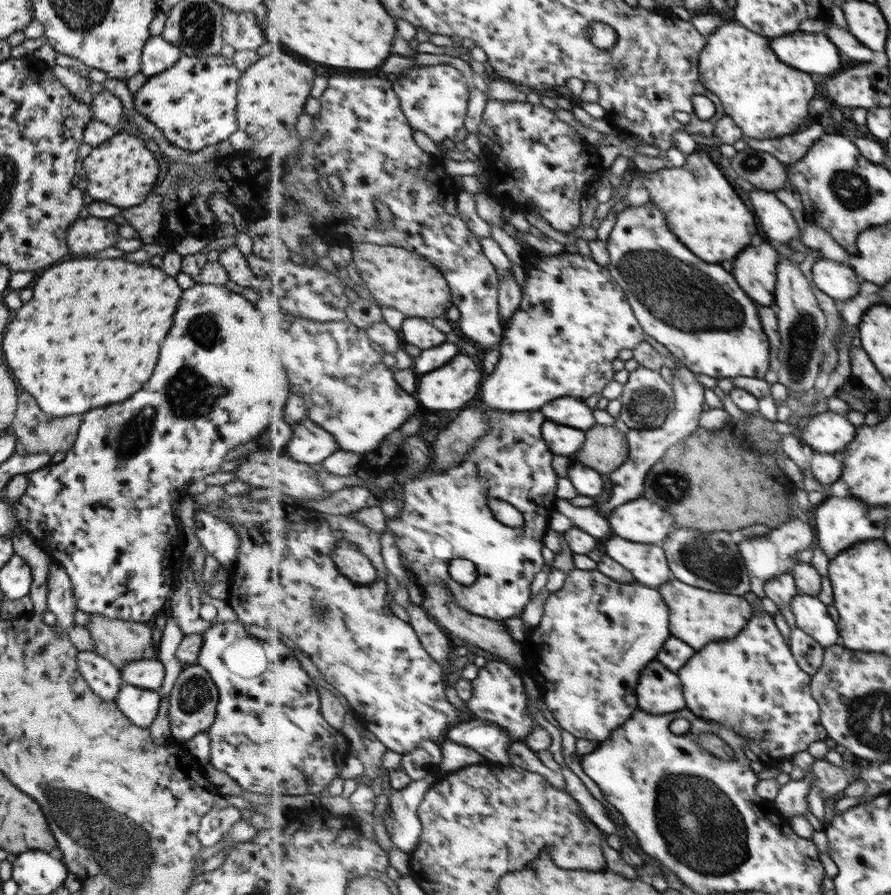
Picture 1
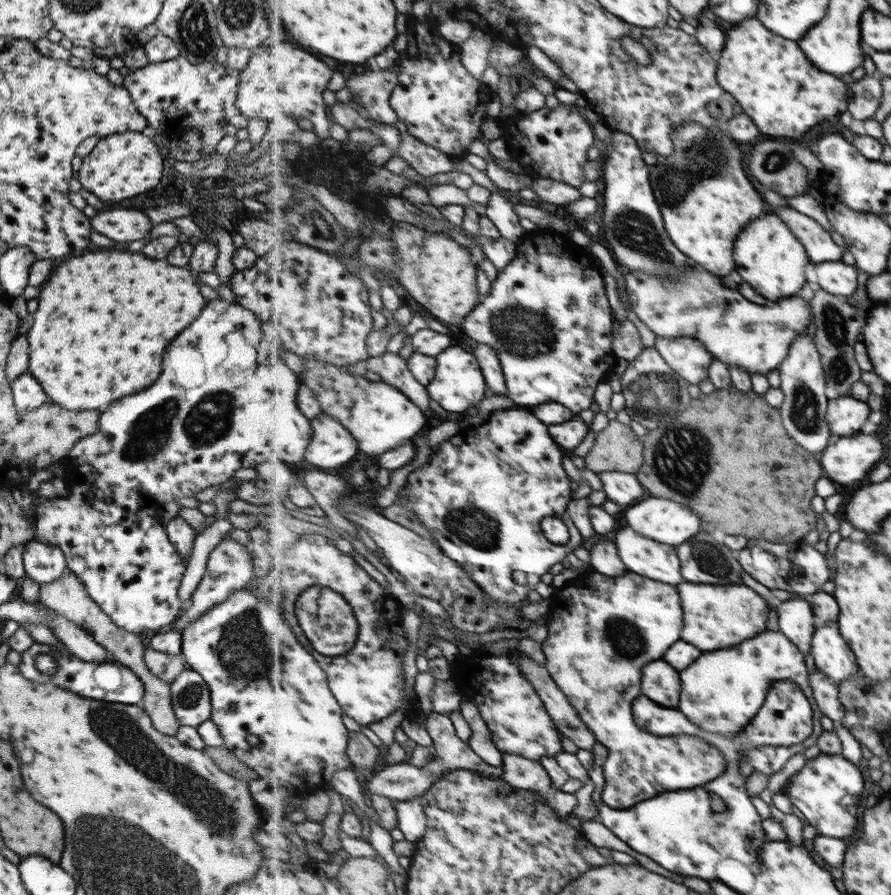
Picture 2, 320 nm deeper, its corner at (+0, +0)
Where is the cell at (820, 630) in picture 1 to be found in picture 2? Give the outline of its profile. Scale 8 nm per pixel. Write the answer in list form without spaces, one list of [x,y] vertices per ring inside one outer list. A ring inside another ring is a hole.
[[[819,622],[813,637],[812,655],[815,666],[838,687],[860,670],[858,657],[842,635],[838,622]]]

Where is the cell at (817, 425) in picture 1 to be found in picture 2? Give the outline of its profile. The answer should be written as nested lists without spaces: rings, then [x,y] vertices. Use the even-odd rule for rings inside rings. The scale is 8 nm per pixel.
[[[845,396],[830,400],[827,420],[833,433],[840,437],[859,433],[867,422],[871,408],[867,402],[861,402],[853,396]]]

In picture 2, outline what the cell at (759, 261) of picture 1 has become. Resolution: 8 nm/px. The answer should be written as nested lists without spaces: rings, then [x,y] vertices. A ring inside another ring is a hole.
[[[763,214],[747,224],[735,246],[737,272],[765,298],[777,302],[797,294],[807,284],[807,266],[812,262],[807,256],[806,246],[777,214]]]

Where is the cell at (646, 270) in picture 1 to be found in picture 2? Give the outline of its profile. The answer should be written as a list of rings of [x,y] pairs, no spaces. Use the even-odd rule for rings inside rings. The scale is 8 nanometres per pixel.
[[[691,260],[691,272],[679,278],[655,278],[643,272],[631,271],[626,279],[626,293],[638,318],[661,338],[691,337],[706,344],[715,359],[755,373],[769,374],[782,366],[790,348],[814,318],[814,308],[803,298],[787,298],[773,306],[749,302],[737,290],[721,284],[719,276],[707,272]]]

